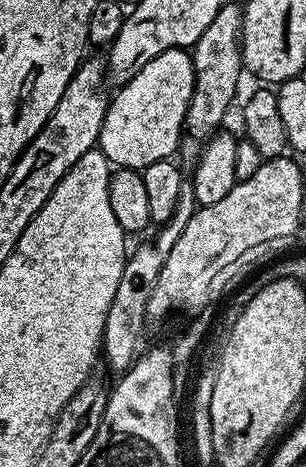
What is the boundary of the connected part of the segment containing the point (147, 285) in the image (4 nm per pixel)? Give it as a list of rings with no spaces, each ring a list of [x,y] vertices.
[[[184,178],[181,182],[181,194],[177,194],[177,206],[173,206],[173,214],[163,224],[154,229],[155,237],[147,240],[139,249],[132,251],[125,262],[125,270],[121,270],[121,282],[117,282],[117,294],[113,294],[113,303],[109,305],[109,314],[105,314],[105,330],[103,331],[102,355],[107,356],[107,364],[115,371],[122,374],[131,369],[140,355],[143,344],[143,331],[149,325],[149,297],[157,287],[157,277],[165,267],[165,258],[173,251],[177,238],[185,231],[189,218],[193,218],[197,205],[193,194],[193,182]]]

